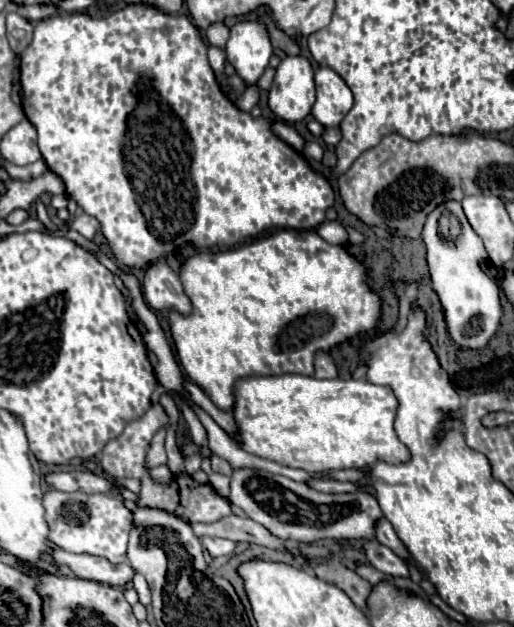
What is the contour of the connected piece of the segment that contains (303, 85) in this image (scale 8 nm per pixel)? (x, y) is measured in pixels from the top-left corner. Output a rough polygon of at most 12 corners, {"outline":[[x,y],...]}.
{"outline":[[304,56],[276,68],[270,110],[302,122],[314,106],[314,70]]}

